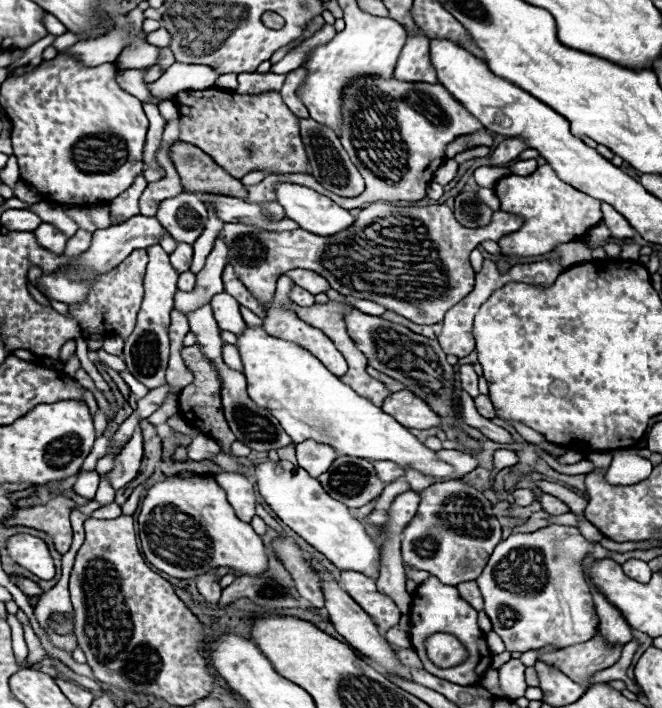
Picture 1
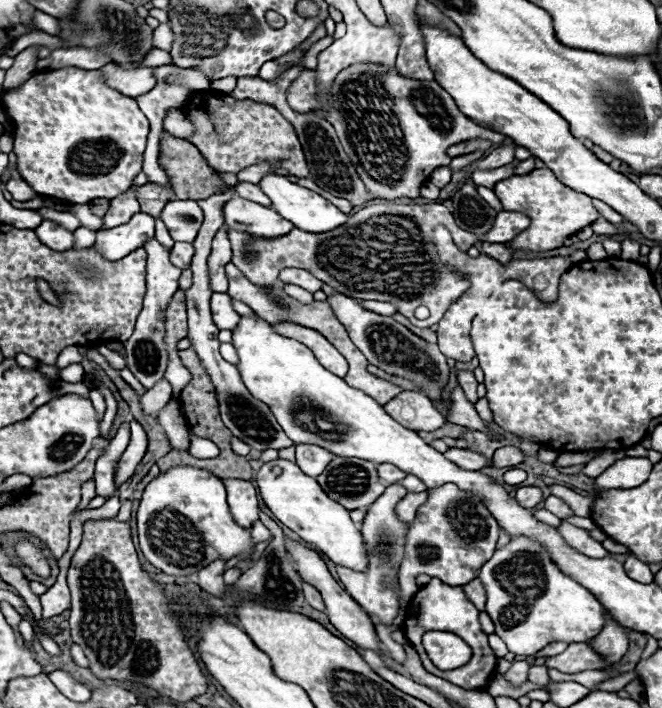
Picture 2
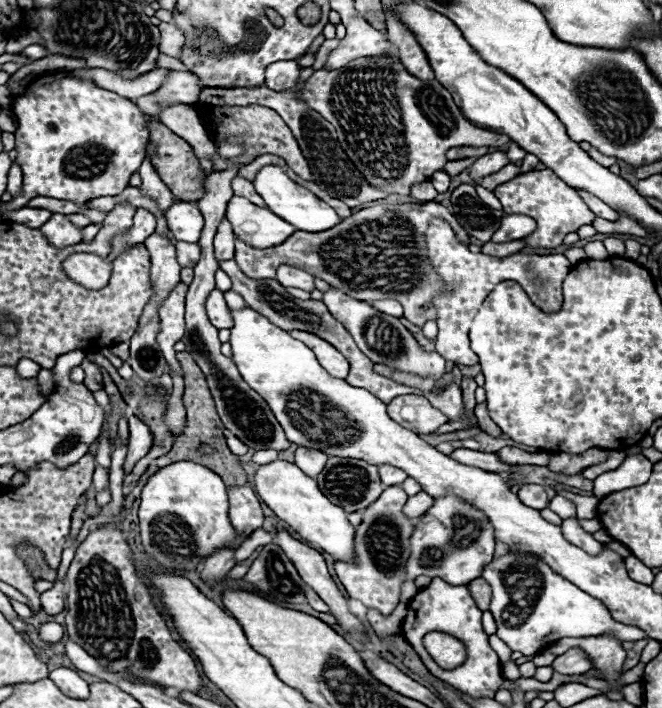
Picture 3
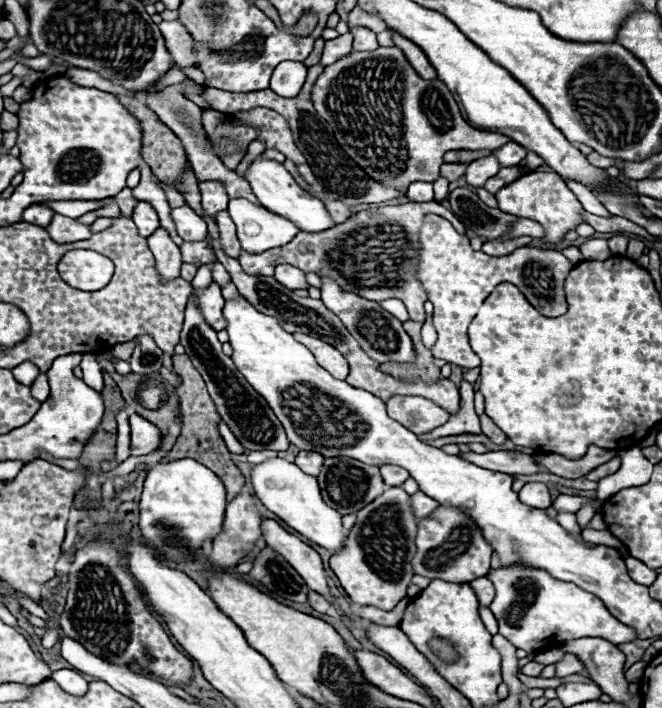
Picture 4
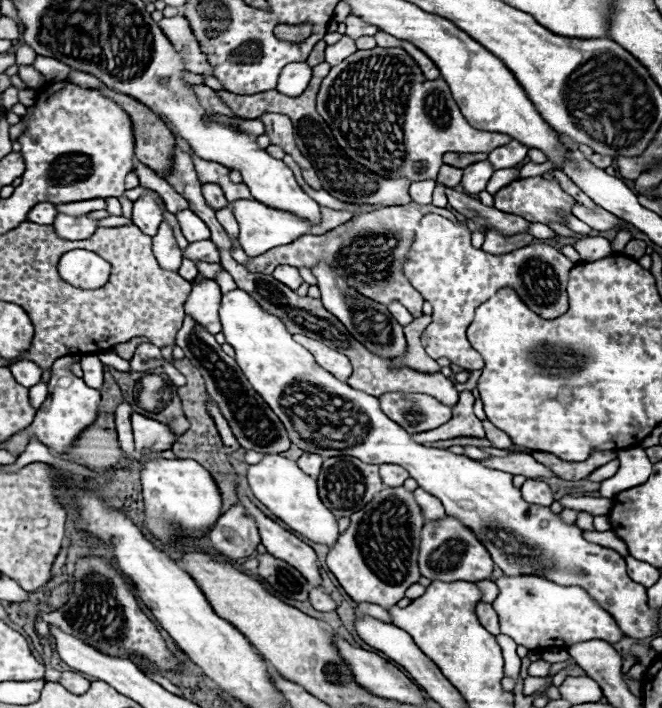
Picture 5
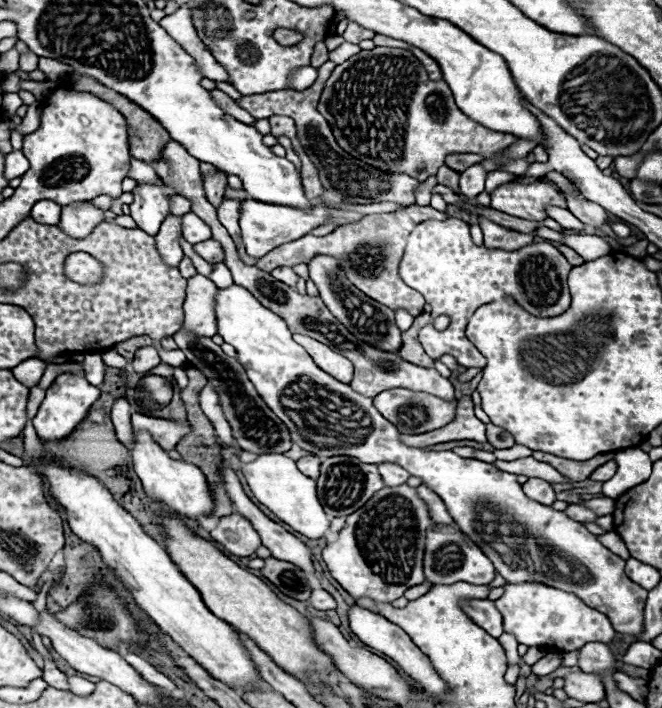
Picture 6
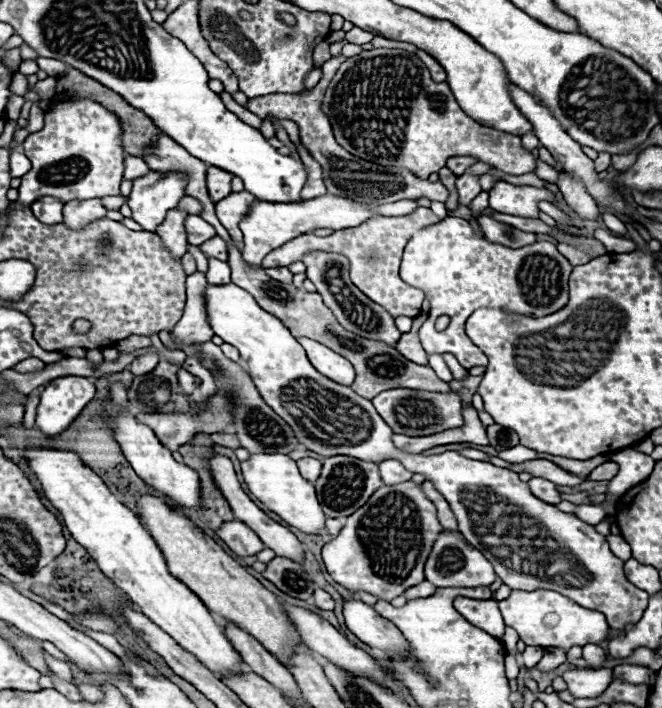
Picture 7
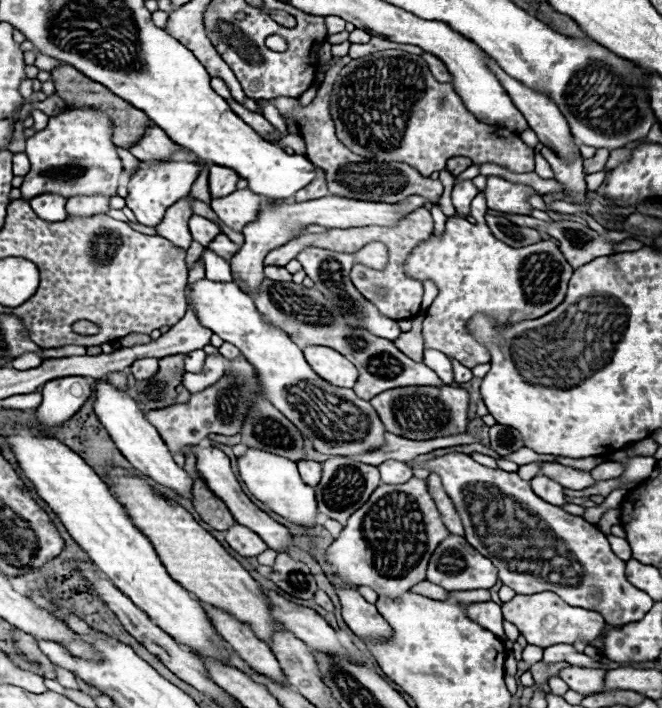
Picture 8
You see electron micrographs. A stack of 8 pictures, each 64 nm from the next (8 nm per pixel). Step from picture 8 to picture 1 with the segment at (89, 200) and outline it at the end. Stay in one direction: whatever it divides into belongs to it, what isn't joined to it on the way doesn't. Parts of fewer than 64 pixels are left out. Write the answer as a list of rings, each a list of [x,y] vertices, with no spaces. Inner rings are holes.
[[[42,222],[36,230],[34,230],[40,246],[44,246],[46,250],[52,250],[56,254],[62,254],[64,248],[66,248],[66,242],[68,242],[68,236],[62,234],[60,230],[56,230],[52,224],[46,224]]]

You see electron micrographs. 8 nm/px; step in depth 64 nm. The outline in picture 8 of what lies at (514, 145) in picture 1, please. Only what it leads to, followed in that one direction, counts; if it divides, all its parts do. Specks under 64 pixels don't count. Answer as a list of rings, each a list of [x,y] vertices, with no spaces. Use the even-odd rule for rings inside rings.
[[[470,180],[456,184],[454,190],[452,190],[452,202],[454,202],[456,212],[458,212],[458,214],[464,214],[464,216],[470,214],[470,202],[472,202],[472,198],[474,198],[478,192],[480,192],[480,190],[478,190]]]

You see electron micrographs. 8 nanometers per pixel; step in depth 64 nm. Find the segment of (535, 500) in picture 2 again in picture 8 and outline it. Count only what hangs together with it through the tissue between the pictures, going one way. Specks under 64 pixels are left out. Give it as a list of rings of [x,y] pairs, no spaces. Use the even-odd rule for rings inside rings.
[[[540,474],[540,476],[536,476],[536,478],[530,480],[530,486],[532,486],[532,490],[534,490],[540,498],[544,498],[546,502],[550,502],[550,504],[554,504],[554,506],[558,506],[558,508],[564,508],[564,506],[566,506],[564,488],[562,488],[558,482],[554,482],[552,478]]]

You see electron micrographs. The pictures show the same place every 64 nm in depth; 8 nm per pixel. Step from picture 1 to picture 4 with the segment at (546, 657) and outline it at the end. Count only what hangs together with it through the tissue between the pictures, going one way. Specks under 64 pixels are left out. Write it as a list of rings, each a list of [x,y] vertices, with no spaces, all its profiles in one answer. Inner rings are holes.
[[[566,654],[560,662],[556,662],[556,678],[566,678],[570,674],[578,674],[580,670],[584,670],[584,666],[574,654]]]

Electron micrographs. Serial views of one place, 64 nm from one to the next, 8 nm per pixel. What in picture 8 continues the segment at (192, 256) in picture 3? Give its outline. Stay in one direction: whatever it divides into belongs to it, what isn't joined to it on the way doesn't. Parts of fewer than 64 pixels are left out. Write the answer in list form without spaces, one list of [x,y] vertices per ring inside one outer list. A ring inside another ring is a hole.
[[[218,234],[206,248],[214,250],[214,252],[216,252],[218,256],[222,256],[224,260],[230,260],[230,258],[240,250],[240,246],[234,244],[226,234]]]

